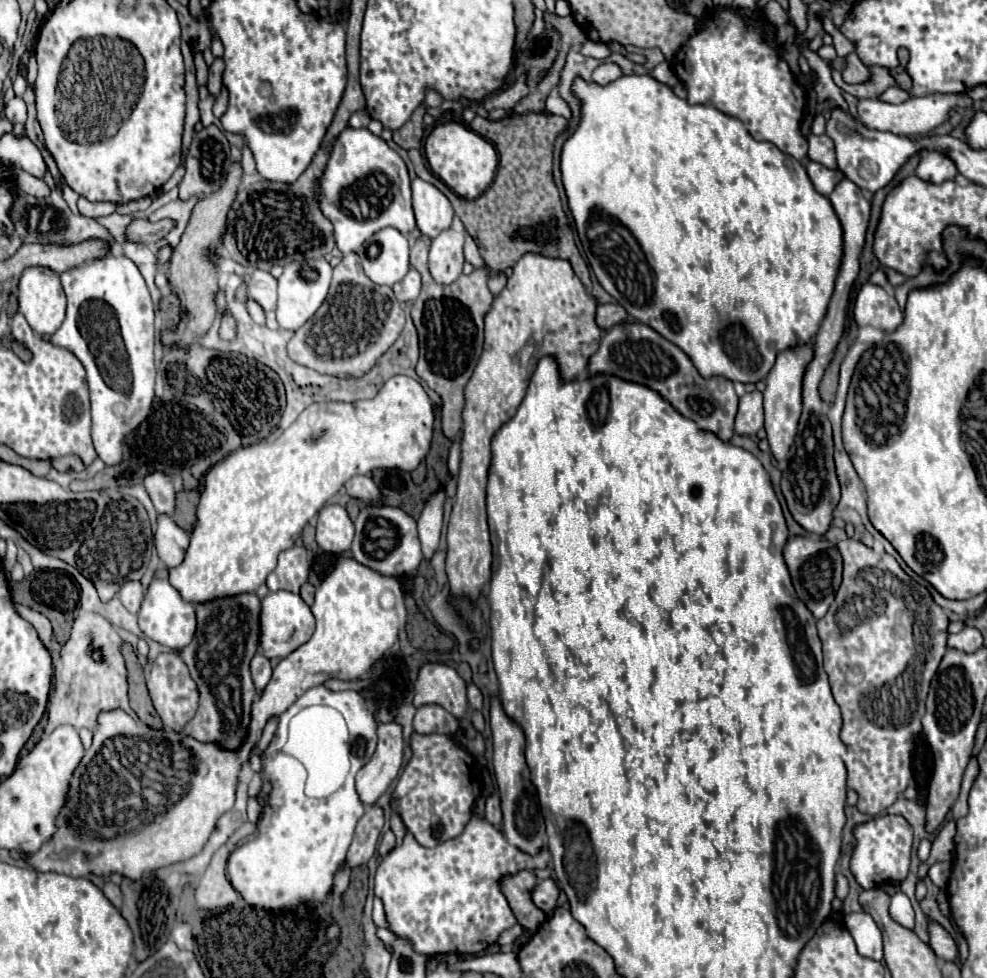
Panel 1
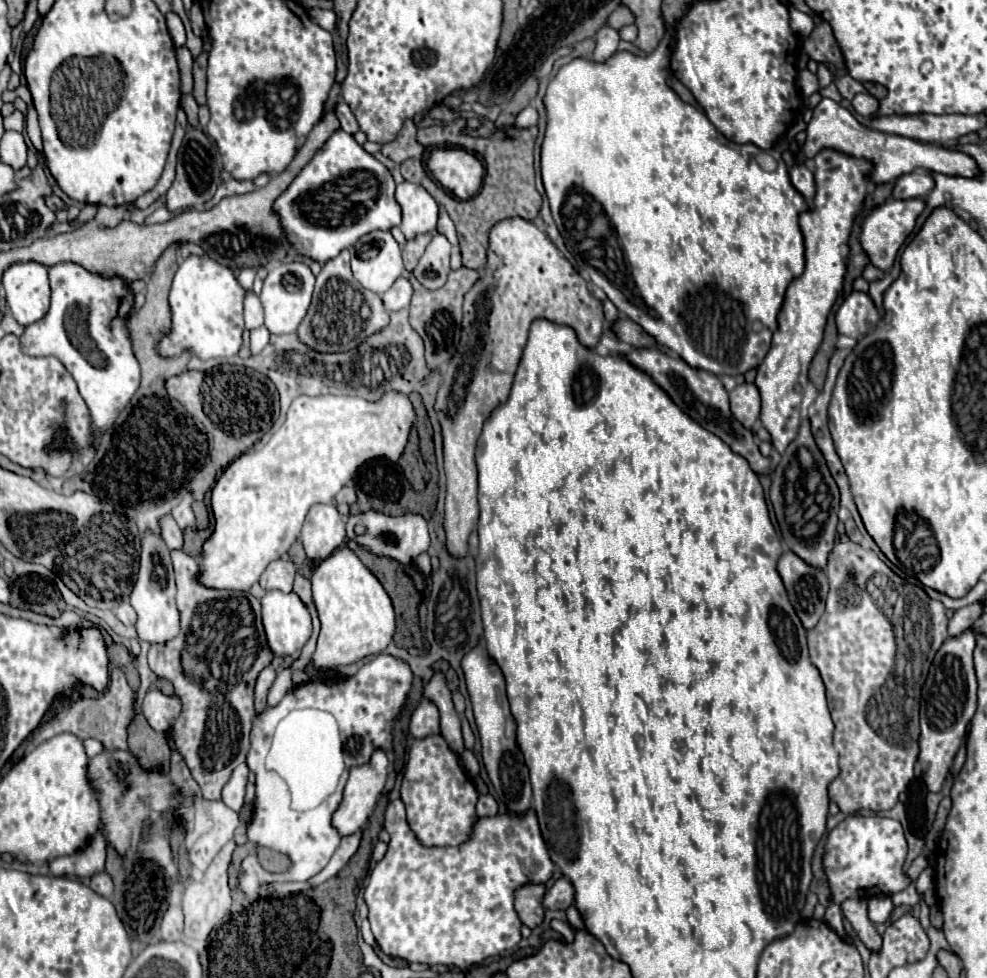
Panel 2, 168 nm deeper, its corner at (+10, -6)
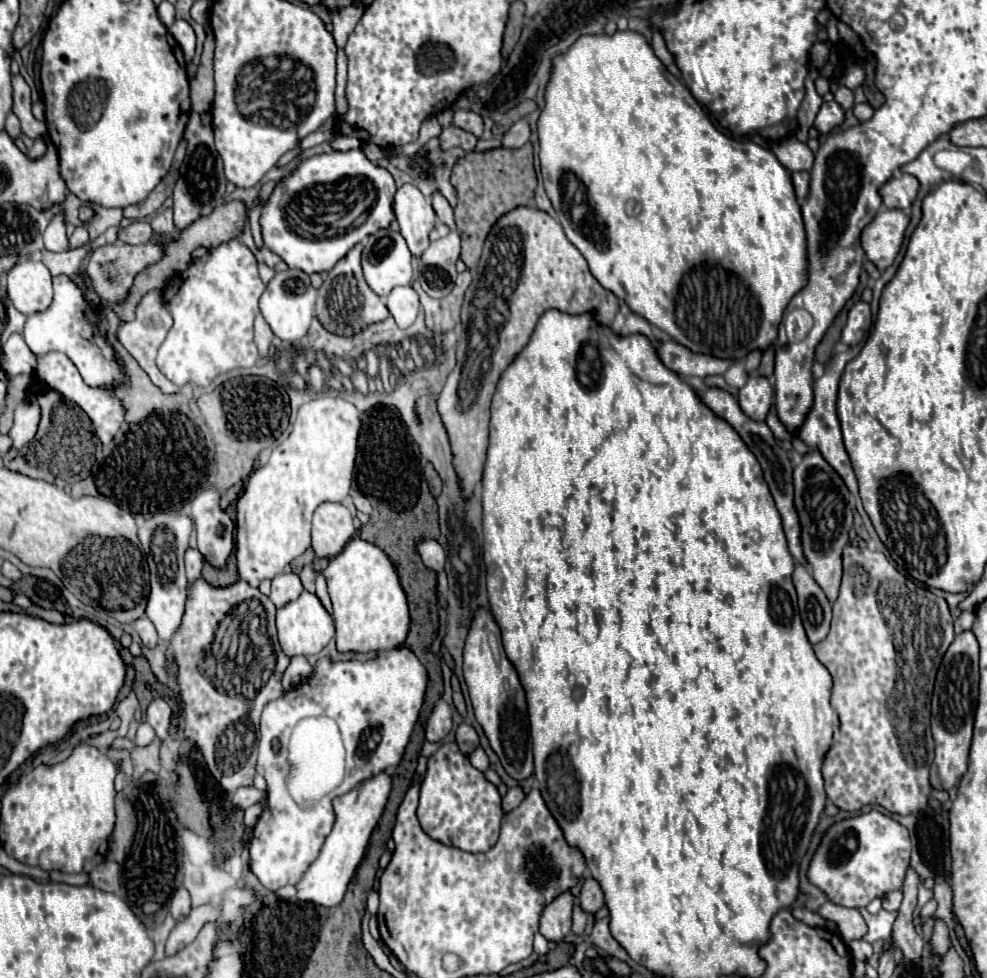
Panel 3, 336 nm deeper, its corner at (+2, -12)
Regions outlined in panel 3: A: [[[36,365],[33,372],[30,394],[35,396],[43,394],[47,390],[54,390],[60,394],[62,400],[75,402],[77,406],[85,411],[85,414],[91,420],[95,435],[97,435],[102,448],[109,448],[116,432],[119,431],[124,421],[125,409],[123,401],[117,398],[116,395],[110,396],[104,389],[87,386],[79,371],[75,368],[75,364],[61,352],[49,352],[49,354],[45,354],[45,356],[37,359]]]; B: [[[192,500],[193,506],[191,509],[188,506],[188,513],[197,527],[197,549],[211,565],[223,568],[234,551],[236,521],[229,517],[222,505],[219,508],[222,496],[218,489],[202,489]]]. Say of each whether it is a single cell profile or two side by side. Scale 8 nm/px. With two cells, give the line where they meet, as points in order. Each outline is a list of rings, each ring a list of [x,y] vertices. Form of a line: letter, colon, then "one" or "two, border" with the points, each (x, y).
A: one
B: one

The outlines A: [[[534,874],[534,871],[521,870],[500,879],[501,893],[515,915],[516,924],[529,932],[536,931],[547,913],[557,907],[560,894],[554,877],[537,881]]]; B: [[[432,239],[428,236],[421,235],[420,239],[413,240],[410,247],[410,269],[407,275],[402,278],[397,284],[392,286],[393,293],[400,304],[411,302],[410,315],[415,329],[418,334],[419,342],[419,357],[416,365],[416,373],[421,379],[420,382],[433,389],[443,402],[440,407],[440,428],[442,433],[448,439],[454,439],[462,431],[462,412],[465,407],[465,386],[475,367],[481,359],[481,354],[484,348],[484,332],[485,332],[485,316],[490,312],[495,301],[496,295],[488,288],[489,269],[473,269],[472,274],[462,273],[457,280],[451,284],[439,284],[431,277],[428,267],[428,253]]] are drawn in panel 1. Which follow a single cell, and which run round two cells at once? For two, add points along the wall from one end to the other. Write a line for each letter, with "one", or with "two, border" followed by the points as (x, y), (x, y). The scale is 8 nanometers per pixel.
A: two, border (537, 881), (530, 891), (529, 899), (545, 915)
B: two, border (410, 267), (413, 267), (418, 272), (421, 279), (420, 291), (411, 302)

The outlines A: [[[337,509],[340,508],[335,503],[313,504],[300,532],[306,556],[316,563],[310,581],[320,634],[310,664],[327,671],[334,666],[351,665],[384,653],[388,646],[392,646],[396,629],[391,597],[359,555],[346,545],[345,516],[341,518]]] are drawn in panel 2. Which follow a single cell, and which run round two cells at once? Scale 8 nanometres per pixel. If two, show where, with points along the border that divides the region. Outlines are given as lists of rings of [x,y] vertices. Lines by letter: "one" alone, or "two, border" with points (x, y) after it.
A: two, border (345, 545), (337, 547), (316, 564)

